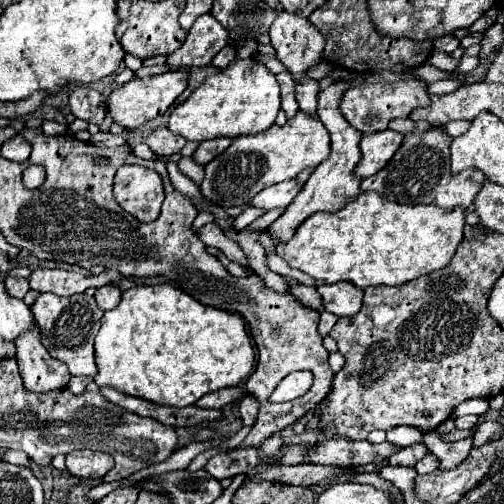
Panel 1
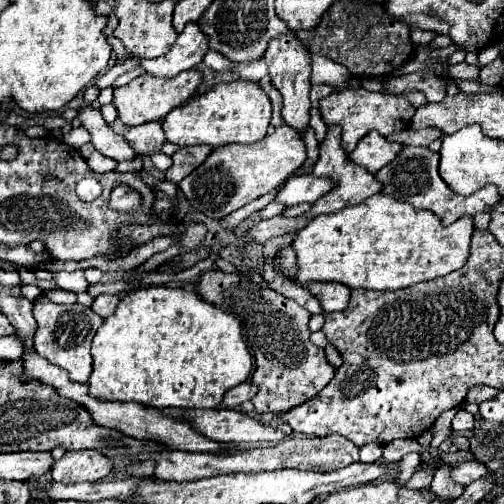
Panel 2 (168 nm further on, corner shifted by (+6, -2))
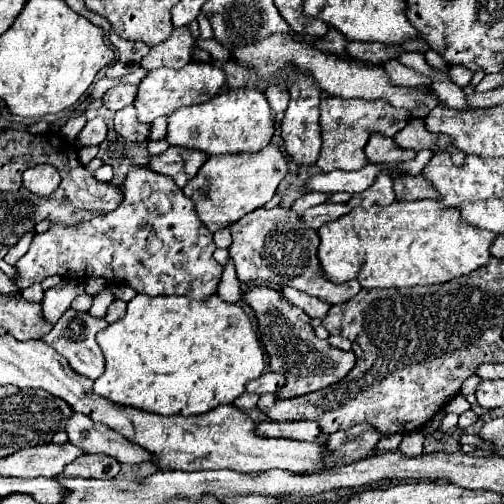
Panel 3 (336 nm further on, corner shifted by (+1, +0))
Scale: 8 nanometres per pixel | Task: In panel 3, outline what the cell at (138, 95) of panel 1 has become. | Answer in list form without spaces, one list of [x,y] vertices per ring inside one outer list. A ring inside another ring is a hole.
[[[189,62],[181,70],[169,70],[169,68],[153,70],[141,80],[137,96],[135,96],[135,102],[133,102],[133,106],[137,110],[137,120],[151,124],[155,118],[169,116],[171,112],[175,112],[179,108],[207,102],[223,86],[225,86],[223,70],[219,66],[209,64],[209,62]]]

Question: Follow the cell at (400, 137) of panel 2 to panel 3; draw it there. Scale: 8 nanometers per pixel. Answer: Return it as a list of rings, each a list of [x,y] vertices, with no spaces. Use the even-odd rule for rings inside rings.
[[[411,120],[395,138],[395,144],[399,148],[409,148],[409,150],[423,150],[423,148],[431,148],[433,152],[441,150],[447,146],[447,150],[451,152],[453,156],[453,162],[455,164],[461,164],[463,158],[465,158],[465,152],[457,150],[453,144],[451,144],[451,138],[445,136],[445,134],[435,134],[435,132],[429,132],[423,124],[423,120]]]

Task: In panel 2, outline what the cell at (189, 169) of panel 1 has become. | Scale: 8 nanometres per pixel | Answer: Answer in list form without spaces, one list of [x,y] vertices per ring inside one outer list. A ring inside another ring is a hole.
[[[164,152],[150,154],[150,160],[154,162],[154,166],[156,166],[160,172],[166,172],[166,170],[172,166],[172,158],[170,158],[170,156],[166,156]]]

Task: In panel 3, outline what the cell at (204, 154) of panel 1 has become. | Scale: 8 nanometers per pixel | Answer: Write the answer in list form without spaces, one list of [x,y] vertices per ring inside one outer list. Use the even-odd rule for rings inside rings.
[[[171,146],[167,152],[153,156],[149,160],[149,166],[155,168],[155,172],[171,176],[177,182],[177,186],[183,188],[197,174],[197,170],[205,164],[207,158],[207,152]]]

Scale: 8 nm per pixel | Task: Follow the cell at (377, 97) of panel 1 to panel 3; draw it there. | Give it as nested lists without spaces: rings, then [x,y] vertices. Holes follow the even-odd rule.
[[[323,98],[321,100],[321,136],[323,146],[319,152],[317,166],[323,172],[331,170],[361,170],[367,164],[363,146],[367,136],[373,132],[383,132],[385,136],[395,136],[409,122],[411,114],[405,108],[393,108],[387,100],[363,100],[363,98]]]

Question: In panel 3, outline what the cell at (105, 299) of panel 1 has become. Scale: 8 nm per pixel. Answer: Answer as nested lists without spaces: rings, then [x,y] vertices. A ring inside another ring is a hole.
[[[113,300],[111,306],[109,306],[109,310],[107,310],[105,320],[107,320],[107,322],[117,322],[119,318],[125,316],[125,308],[127,308],[127,304],[125,304],[123,300]]]

